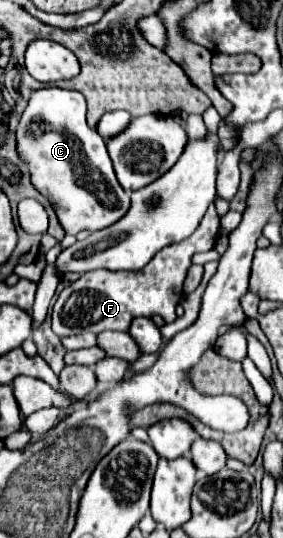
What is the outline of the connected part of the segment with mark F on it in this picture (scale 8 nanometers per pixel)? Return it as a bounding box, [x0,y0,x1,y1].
[52,203,218,335]

